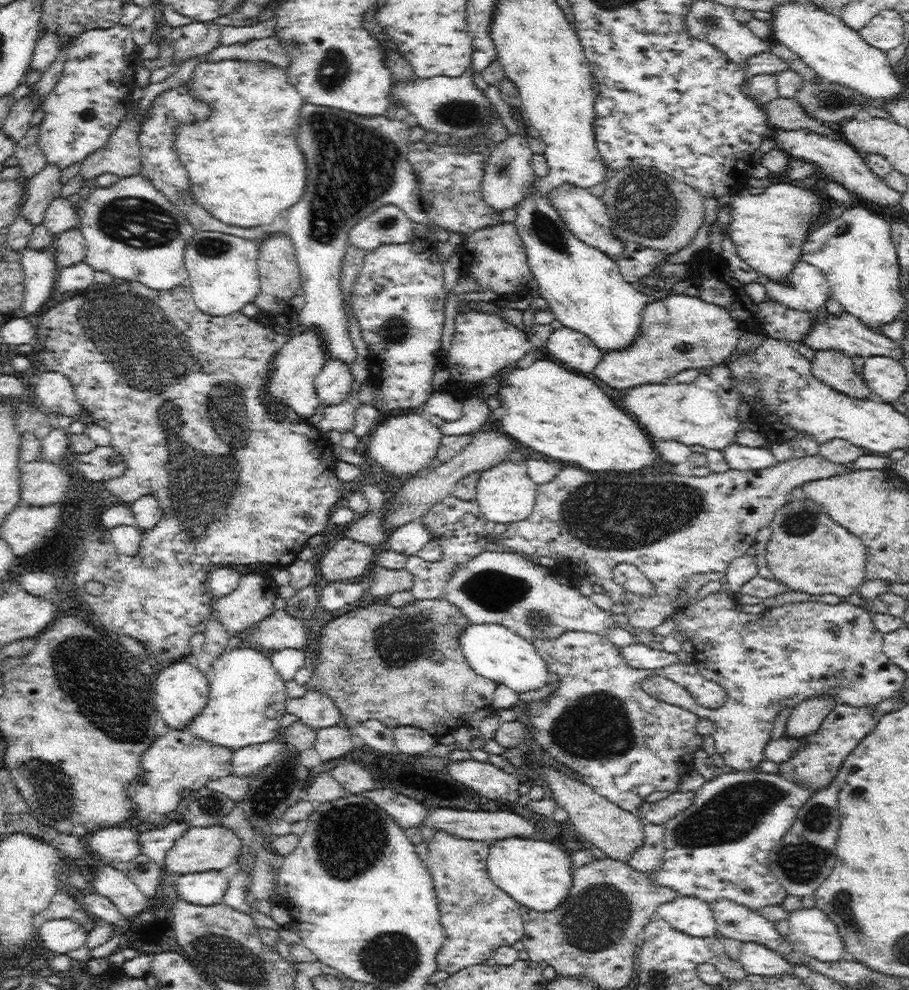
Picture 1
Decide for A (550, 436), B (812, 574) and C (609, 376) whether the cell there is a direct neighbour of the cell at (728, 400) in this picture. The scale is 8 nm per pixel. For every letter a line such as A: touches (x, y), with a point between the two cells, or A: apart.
A: touches (637, 421)
B: apart
C: touches (648, 383)

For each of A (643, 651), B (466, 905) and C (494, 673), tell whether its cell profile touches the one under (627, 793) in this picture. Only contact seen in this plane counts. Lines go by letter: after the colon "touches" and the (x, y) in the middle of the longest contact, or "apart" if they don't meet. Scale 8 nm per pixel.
A: touches (643, 668)
B: apart
C: touches (542, 658)

